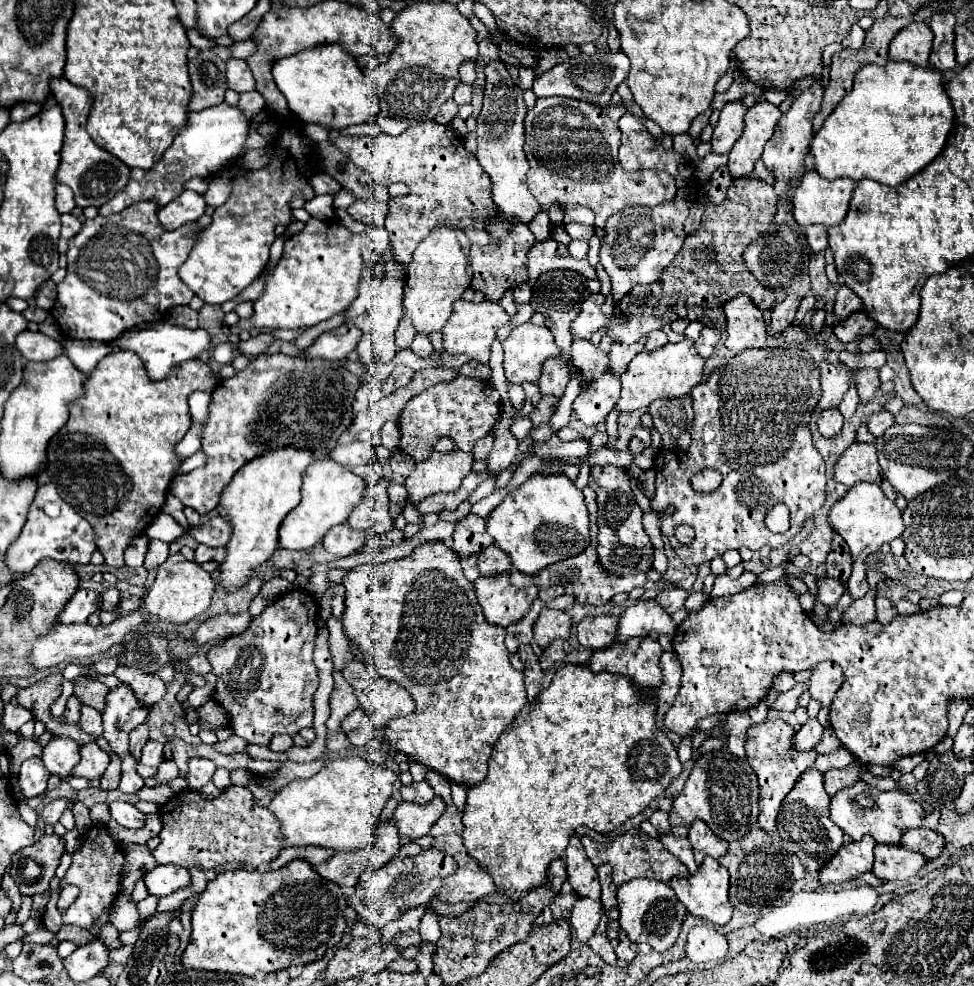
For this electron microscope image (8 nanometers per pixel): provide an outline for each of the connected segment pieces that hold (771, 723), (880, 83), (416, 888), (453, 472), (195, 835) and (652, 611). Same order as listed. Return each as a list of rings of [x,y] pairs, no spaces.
[[[768,718],[764,724],[750,726],[746,732],[746,754],[748,764],[752,764],[760,782],[760,826],[762,830],[772,830],[776,826],[776,816],[784,796],[794,788],[800,774],[810,768],[816,760],[816,752],[794,752],[792,750],[792,728],[780,718]]]
[[[890,60],[886,66],[864,66],[856,74],[854,88],[826,118],[810,148],[816,170],[826,180],[868,178],[898,186],[938,156],[952,124],[954,108],[948,104],[942,72]]]
[[[422,850],[414,858],[394,858],[384,868],[366,872],[360,882],[356,884],[356,894],[348,898],[348,904],[356,910],[358,918],[372,926],[376,932],[380,932],[388,922],[400,918],[406,910],[416,908],[420,904],[428,904],[430,898],[436,894],[436,888],[440,888],[442,880],[450,874],[454,874],[458,864],[452,856],[440,852],[440,850]]]
[[[460,450],[452,454],[432,452],[428,460],[416,464],[410,476],[406,476],[404,486],[408,490],[408,500],[416,504],[436,492],[456,492],[470,470],[472,454]]]
[[[230,786],[220,798],[208,800],[200,792],[184,790],[160,806],[162,832],[160,844],[152,850],[156,864],[176,864],[182,868],[218,868],[226,862],[244,864],[248,868],[266,870],[272,858],[282,850],[280,822],[272,818],[268,808],[254,806],[252,792],[244,786]]]
[[[640,600],[628,606],[618,618],[614,642],[628,642],[636,636],[648,636],[652,632],[658,634],[674,634],[676,624],[670,614],[666,614],[654,600]]]

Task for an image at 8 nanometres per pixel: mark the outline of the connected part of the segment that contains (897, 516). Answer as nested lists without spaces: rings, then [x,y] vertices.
[[[860,482],[856,486],[852,486],[844,498],[840,498],[828,512],[828,524],[834,532],[838,532],[844,542],[850,548],[850,556],[852,556],[852,574],[848,579],[848,592],[854,600],[858,600],[868,592],[868,582],[866,576],[862,576],[862,564],[866,562],[866,556],[880,550],[880,546],[884,542],[890,542],[898,536],[902,536],[904,532],[904,522],[902,522],[902,514],[896,508],[896,504],[892,500],[888,500],[884,496],[884,492],[870,482]]]

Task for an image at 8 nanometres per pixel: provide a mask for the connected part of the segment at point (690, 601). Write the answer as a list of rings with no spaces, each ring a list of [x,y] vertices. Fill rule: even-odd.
[[[692,592],[688,598],[686,598],[686,610],[688,612],[698,612],[704,604],[708,602],[708,596],[706,594],[702,594],[702,592]]]

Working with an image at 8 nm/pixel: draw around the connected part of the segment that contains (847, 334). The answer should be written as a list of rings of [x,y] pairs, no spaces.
[[[854,312],[844,324],[834,326],[834,334],[840,342],[854,342],[862,336],[870,336],[876,330],[876,324],[864,316],[864,312]]]

